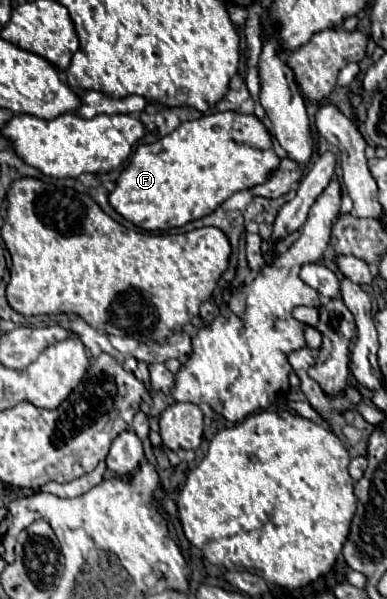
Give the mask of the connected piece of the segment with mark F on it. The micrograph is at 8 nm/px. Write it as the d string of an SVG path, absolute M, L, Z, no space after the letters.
M216 112L180 124L158 142L138 144L108 202L142 230L170 230L214 212L234 192L262 184L278 164L272 136L256 116Z

